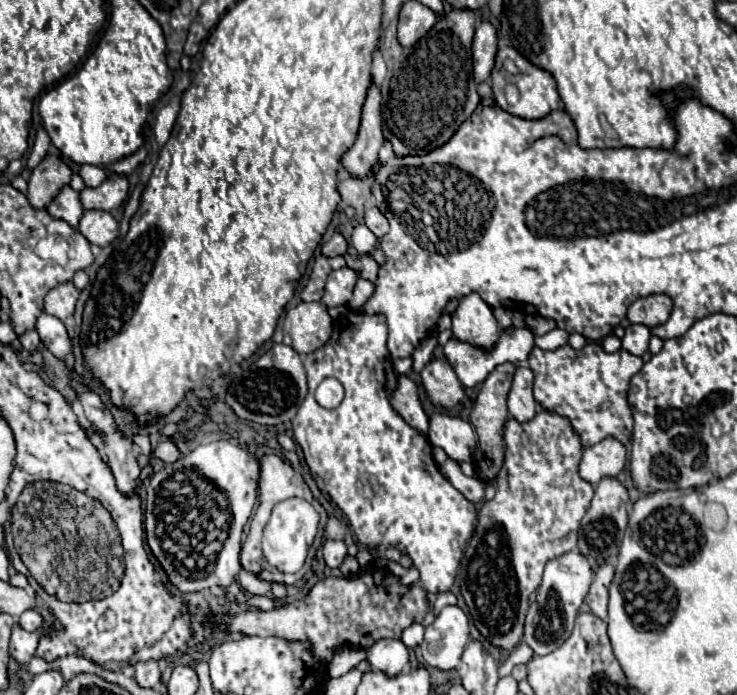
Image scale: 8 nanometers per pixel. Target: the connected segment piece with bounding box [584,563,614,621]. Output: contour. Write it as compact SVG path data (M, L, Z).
M610 563L600 565L598 571L594 573L594 581L584 599L590 611L604 621L606 621L606 605L608 605L608 587L610 587L612 577L614 577L614 567Z

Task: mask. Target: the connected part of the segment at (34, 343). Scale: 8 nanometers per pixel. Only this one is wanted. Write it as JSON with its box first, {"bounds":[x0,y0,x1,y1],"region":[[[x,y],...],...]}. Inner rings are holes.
{"bounds":[20,331,40,351],"region":[[[30,331],[30,333],[24,333],[24,335],[20,337],[20,343],[22,343],[24,349],[34,351],[34,349],[38,349],[38,345],[40,345],[40,337],[38,337],[36,331]]]}

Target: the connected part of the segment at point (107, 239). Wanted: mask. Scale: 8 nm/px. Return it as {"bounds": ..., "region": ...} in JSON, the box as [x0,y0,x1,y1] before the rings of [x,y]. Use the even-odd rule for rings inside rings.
{"bounds":[78,209,118,245],"region":[[[90,209],[82,213],[82,219],[78,223],[78,231],[94,245],[108,245],[118,237],[118,223],[108,211]]]}

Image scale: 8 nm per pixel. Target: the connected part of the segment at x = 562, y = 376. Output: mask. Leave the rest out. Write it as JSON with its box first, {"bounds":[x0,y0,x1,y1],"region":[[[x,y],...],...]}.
{"bounds":[530,341,642,447],"region":[[[590,341],[584,349],[574,349],[570,345],[558,347],[554,351],[544,351],[534,347],[530,353],[530,369],[534,371],[534,399],[542,409],[560,413],[570,419],[572,427],[580,435],[584,447],[590,447],[602,437],[614,435],[628,445],[630,429],[634,425],[632,413],[626,401],[628,385],[634,373],[642,369],[642,359],[620,349],[616,353],[606,353],[600,343]]]}

